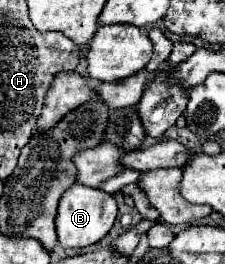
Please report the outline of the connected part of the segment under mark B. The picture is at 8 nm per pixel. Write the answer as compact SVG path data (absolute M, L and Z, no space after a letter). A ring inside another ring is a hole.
M74 183L74 187L70 187L70 191L66 191L66 195L62 195L60 199L60 207L56 215L58 245L60 247L88 247L88 245L98 243L112 229L116 213L118 209L116 209L114 195Z

